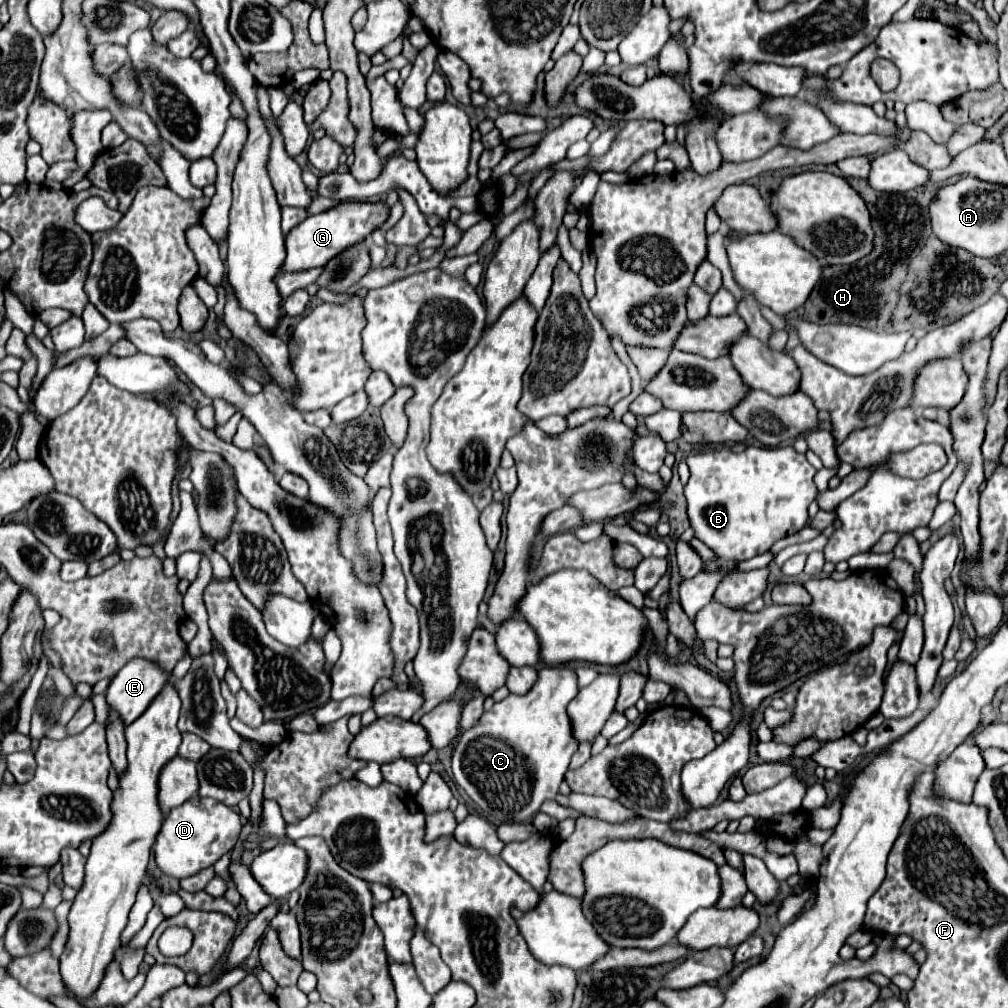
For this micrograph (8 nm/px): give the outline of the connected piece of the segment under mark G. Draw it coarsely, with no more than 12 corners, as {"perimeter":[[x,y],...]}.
{"perimeter":[[340,202],[286,236],[282,270],[326,266],[388,220],[386,202]]}

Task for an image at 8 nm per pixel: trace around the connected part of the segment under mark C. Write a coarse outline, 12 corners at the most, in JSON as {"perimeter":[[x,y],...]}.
{"perimeter":[[572,668],[464,732],[454,780],[494,822],[556,798],[578,750]]}

